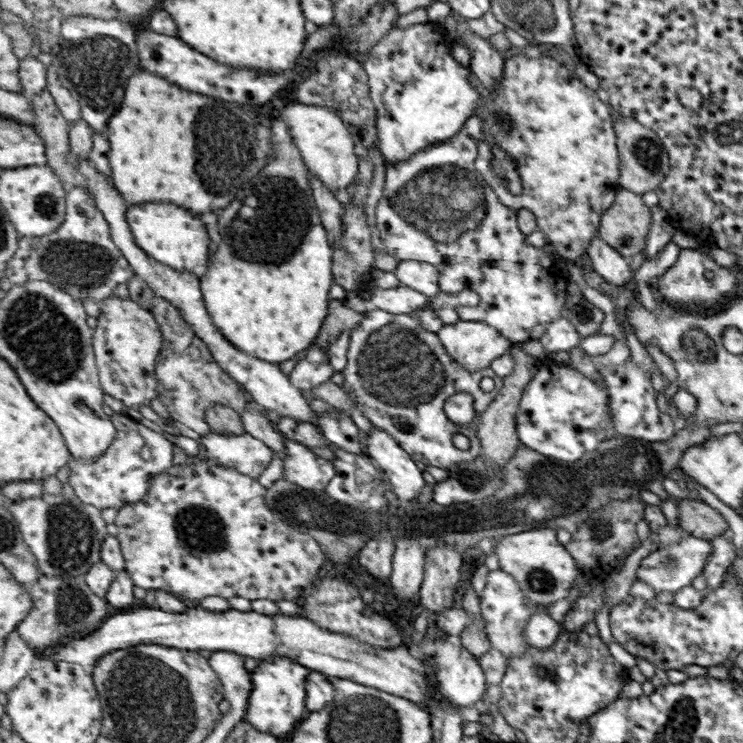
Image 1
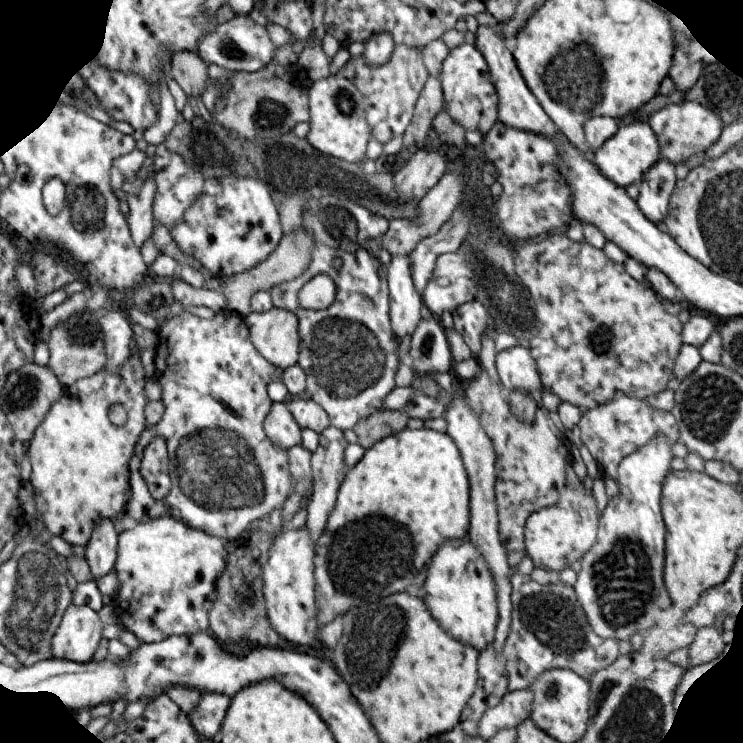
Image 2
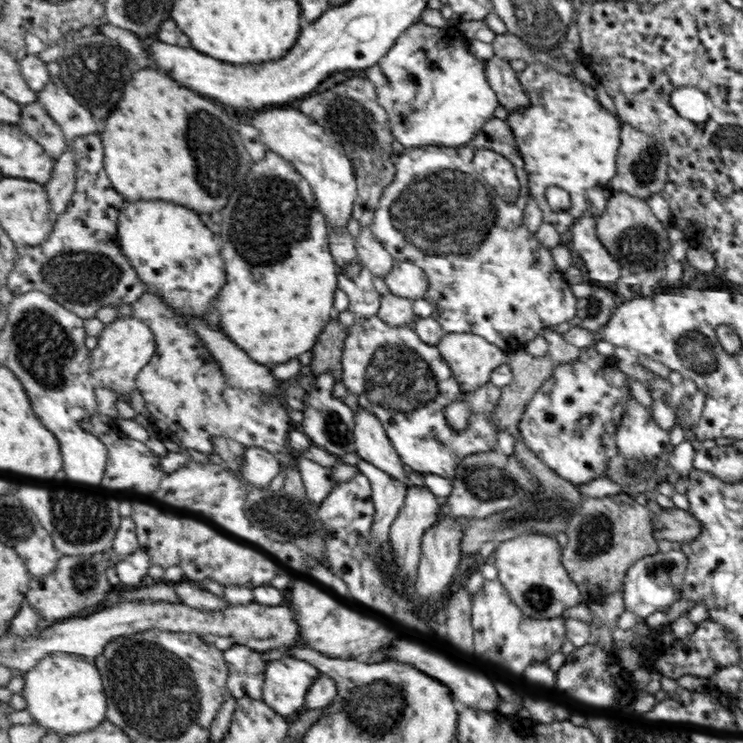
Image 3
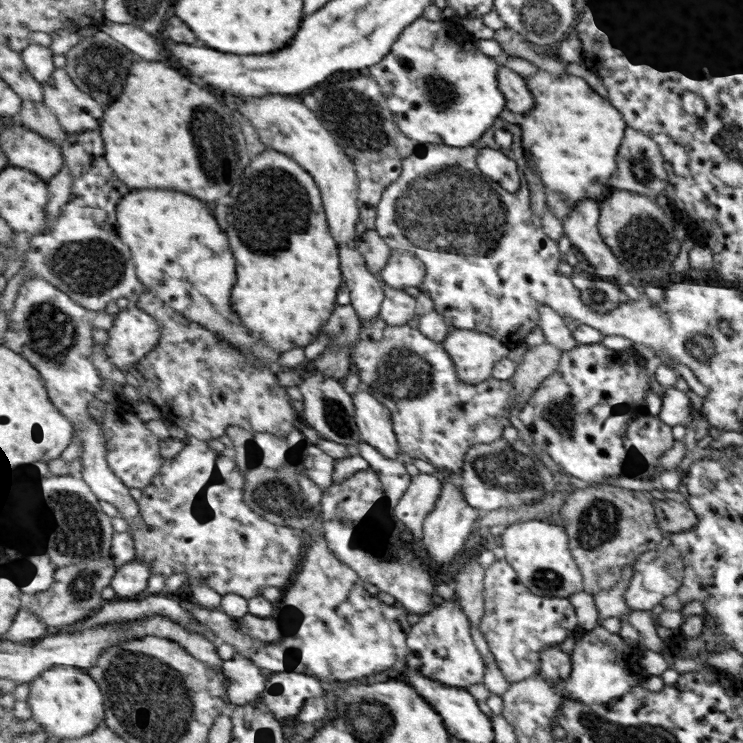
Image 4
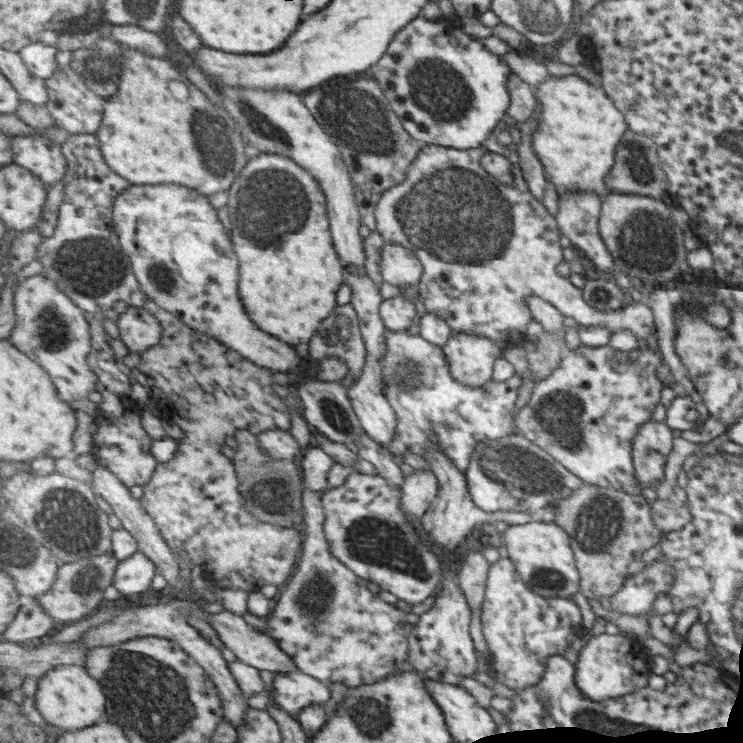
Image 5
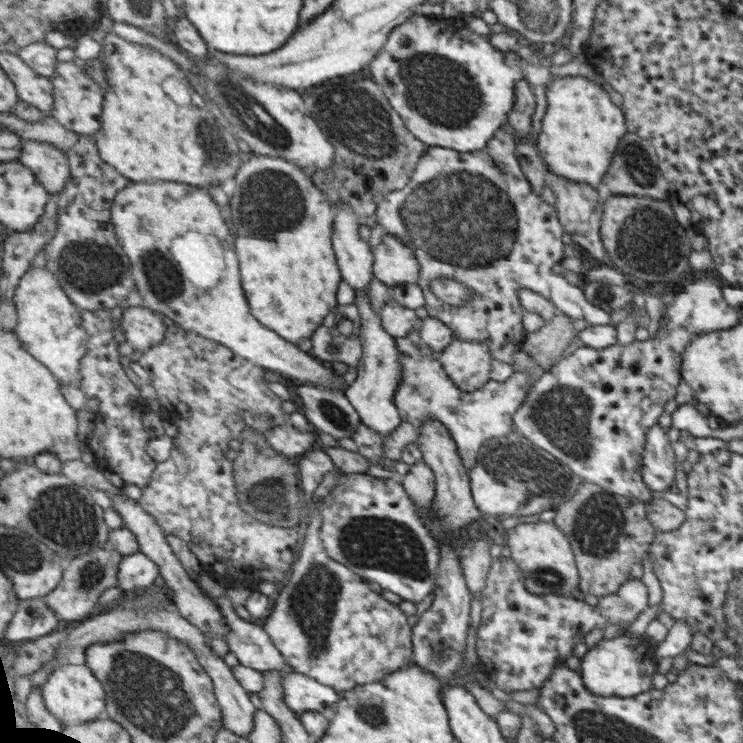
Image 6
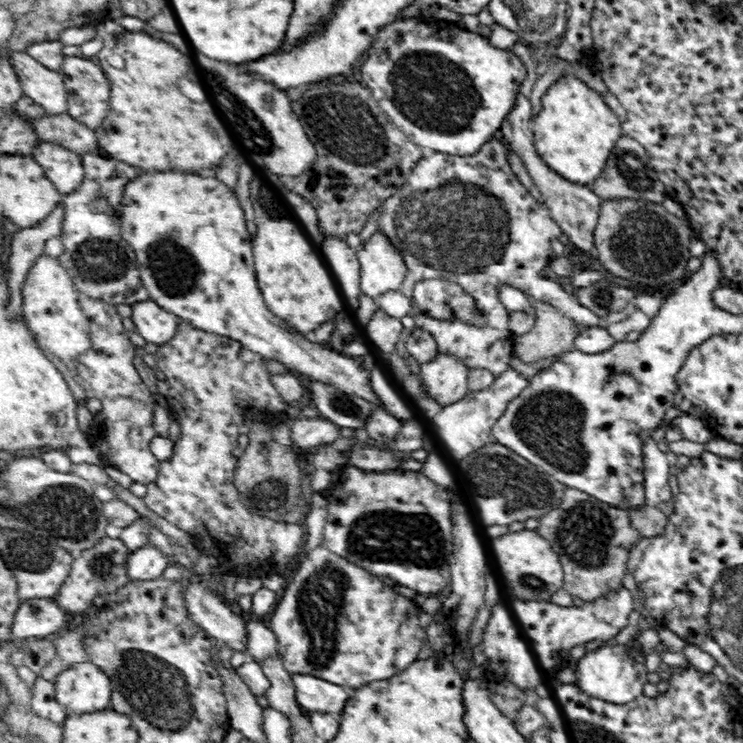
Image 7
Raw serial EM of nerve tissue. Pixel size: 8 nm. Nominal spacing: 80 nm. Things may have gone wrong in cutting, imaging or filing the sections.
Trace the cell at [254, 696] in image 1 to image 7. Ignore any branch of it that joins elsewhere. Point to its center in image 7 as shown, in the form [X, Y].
[313, 695]

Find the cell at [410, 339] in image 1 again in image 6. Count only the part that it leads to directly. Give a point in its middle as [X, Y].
[477, 418]

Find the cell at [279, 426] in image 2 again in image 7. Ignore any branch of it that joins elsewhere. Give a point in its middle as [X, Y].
[383, 270]

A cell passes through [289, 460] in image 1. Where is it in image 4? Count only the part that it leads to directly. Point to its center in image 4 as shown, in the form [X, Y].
[321, 467]

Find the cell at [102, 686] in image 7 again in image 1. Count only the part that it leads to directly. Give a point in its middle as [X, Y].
[58, 710]

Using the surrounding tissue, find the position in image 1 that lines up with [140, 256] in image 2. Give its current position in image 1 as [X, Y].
[628, 338]

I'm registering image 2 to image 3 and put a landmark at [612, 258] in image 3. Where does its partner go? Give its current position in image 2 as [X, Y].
[105, 334]

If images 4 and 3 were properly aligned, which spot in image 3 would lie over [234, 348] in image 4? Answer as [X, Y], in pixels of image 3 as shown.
[231, 356]

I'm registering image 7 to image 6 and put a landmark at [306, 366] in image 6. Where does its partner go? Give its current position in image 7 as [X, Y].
[319, 360]

